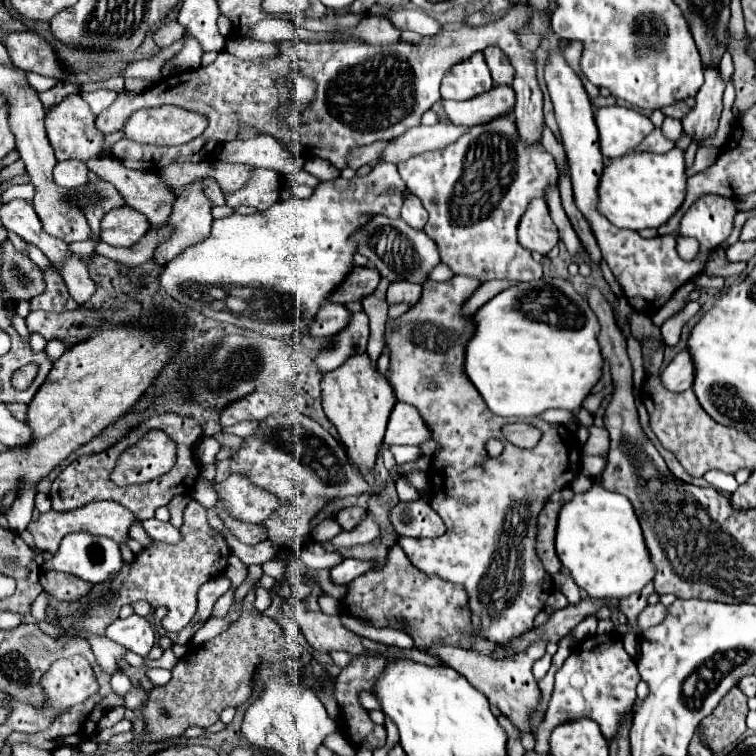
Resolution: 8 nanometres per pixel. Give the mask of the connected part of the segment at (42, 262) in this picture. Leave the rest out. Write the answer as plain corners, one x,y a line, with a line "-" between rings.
27,243
27,253
29,253
29,257
31,257
31,261
35,261
41,269
45,269
47,267
47,263
49,263
49,259
43,255
43,251
41,249
37,249
35,245
31,245
31,243

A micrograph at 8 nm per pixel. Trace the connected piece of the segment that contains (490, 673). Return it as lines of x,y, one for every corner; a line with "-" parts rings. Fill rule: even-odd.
535,643
527,651
517,653
515,657
505,659
505,661
491,659
491,657
481,655
477,651
465,651
459,647
445,647
445,645
435,645
433,649
429,649
429,653
439,655
447,665
451,665
455,671
459,671
475,689
485,693
489,703
497,705
501,709
501,713
507,715
521,733
533,731
531,729
531,715
541,701
541,691
537,687
537,681
533,679
531,667
537,659
541,659
545,655
545,643

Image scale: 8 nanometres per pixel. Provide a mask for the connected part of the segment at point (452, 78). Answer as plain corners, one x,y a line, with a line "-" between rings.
477,53
473,59
467,59
467,63
459,63
445,75
441,83
441,97
443,99
455,99
455,101
467,101
473,99
493,87
493,79
489,73
489,67
485,63
485,55

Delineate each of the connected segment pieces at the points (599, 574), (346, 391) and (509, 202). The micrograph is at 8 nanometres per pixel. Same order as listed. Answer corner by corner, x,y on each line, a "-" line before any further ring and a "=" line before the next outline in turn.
599,483
561,507
555,545
563,567
593,599
623,599
639,593
657,573
629,499
605,491
=
363,353
347,359
339,369
325,373
321,389
323,389
325,415
337,427
349,463
359,471
359,475
369,473
375,467
375,461
379,457
385,427
391,409
397,401
393,397
393,387
375,369
375,363
371,363
367,353
=
499,117
491,123
471,127
457,143
445,149
411,157
397,167
409,191
421,199
423,207
429,213
425,233
439,245
441,261
457,271
457,275
461,275
459,271
473,271
469,277
477,277
481,281
533,281
541,277
541,265
535,263
531,259
531,253
517,243
517,223
525,213
529,201
533,197
545,197
545,187
557,183
557,167
553,157
541,151
539,145
527,147
519,139
513,117

